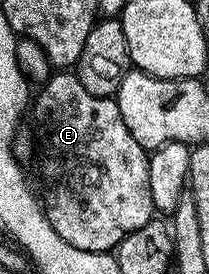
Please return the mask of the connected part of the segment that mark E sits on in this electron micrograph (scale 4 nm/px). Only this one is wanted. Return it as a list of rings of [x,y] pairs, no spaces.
[[[51,74],[50,78],[37,88],[36,94],[32,99],[32,111],[33,107],[34,131],[32,130],[32,135],[36,140],[38,175],[42,178],[40,203],[46,212],[46,220],[52,225],[52,229],[56,229],[56,233],[61,239],[68,241],[68,245],[76,245],[76,249],[100,251],[103,253],[113,252],[117,248],[118,242],[124,237],[128,237],[128,233],[140,229],[140,225],[144,225],[149,219],[155,218],[156,212],[154,210],[154,202],[152,201],[152,189],[148,189],[148,152],[139,145],[136,137],[132,137],[132,133],[128,133],[128,125],[124,125],[124,117],[120,117],[117,98],[96,97],[92,93],[88,93],[88,89],[84,89],[84,85],[80,85],[77,74]]]

